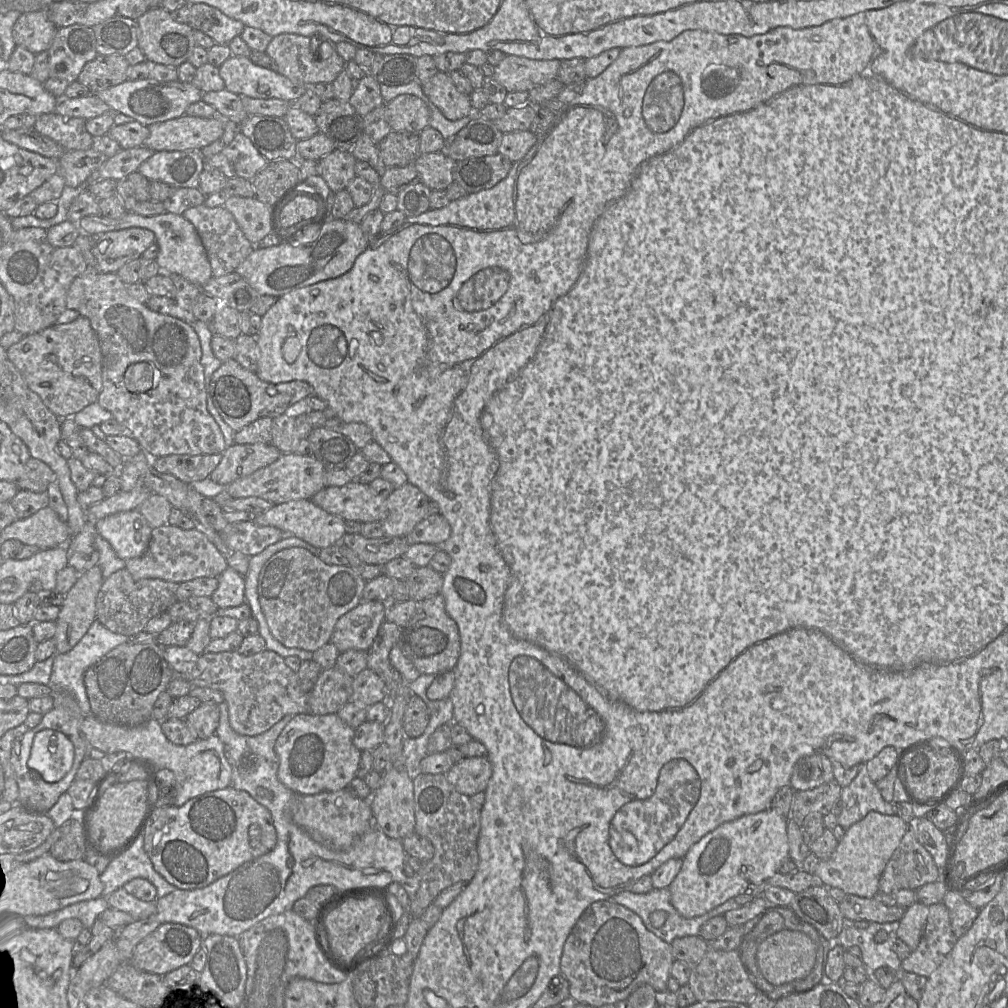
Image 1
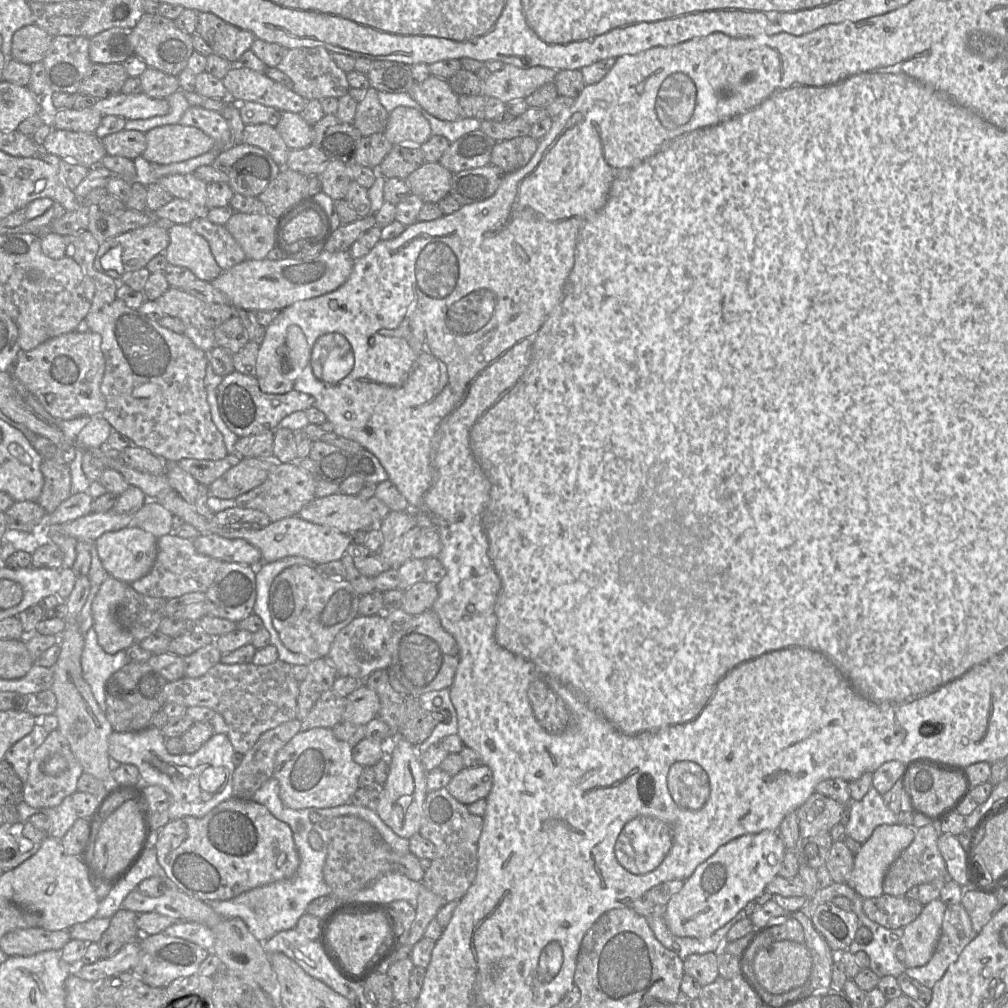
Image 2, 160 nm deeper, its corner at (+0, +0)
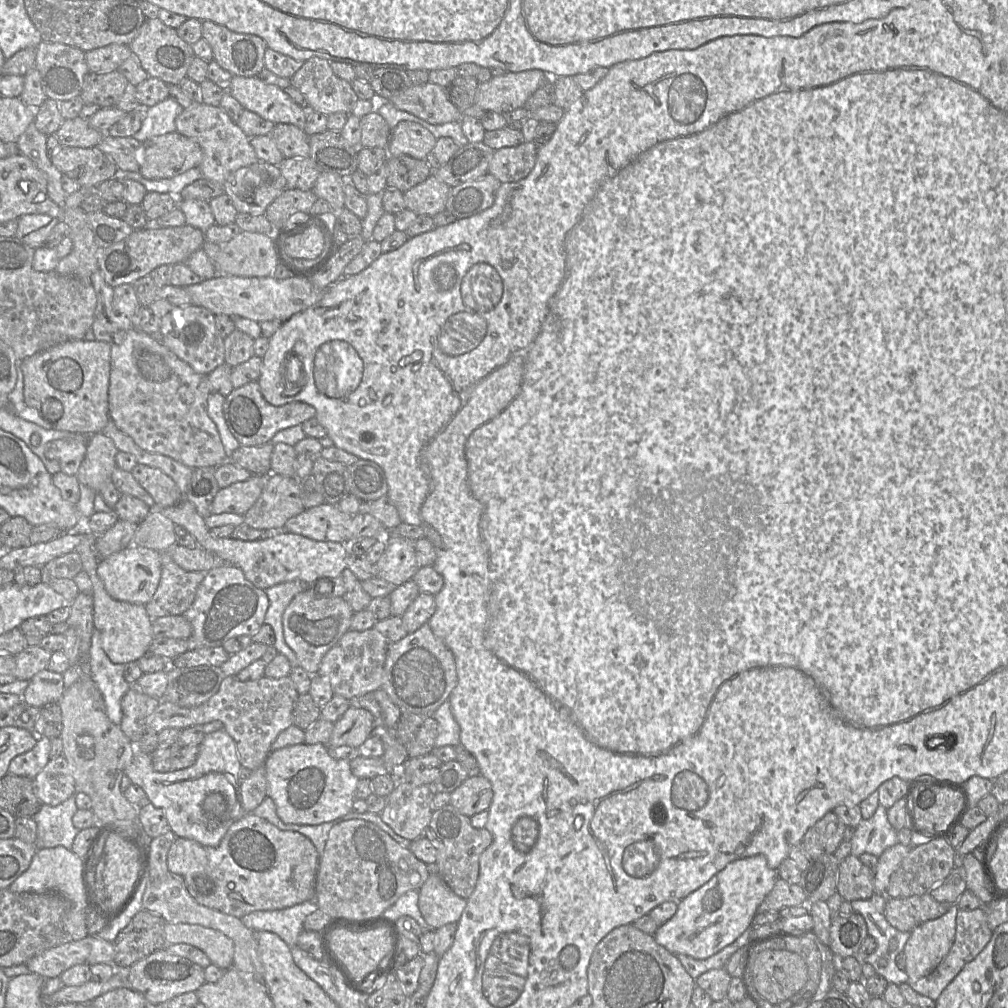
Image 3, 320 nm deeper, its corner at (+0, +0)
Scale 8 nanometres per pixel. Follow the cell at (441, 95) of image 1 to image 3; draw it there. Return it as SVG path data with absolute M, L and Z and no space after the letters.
M431 82L412 85L388 102L431 124L460 122L461 119L461 111L449 99L447 89Z

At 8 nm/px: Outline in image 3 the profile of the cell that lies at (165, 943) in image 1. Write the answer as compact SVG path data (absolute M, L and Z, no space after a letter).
M166 949L155 951L139 960L129 971L129 986L153 1004L164 1005L180 994L196 992L204 983L204 969L201 966L187 958L171 954Z

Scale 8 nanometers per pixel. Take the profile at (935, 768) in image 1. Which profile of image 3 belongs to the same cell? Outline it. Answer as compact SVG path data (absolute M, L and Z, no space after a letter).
M910 783L906 799L913 830L917 831L918 836L945 831L962 806L962 795L958 791L930 783Z

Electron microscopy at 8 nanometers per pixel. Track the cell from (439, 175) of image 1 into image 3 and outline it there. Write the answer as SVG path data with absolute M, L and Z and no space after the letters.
M432 173L426 180L404 192L405 206L417 215L433 217L446 209L450 189Z

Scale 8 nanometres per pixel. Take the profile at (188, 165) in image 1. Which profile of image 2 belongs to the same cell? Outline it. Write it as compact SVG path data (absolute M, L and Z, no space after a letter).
M194 173L167 175L158 179L173 198L189 201L193 205L206 208L207 183L197 178Z

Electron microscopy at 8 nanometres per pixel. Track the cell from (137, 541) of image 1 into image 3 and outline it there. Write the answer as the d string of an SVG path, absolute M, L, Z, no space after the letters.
M132 544L118 553L98 560L97 574L112 598L145 606L152 599L160 582L160 552Z

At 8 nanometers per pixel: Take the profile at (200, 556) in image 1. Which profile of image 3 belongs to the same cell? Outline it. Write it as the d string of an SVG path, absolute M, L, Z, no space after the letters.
M160 552L161 578L152 599L145 604L151 620L170 615L183 615L193 603L205 577L202 571L186 571L166 552Z

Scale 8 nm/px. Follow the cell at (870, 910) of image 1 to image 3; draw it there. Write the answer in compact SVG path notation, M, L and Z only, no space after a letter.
M929 893L900 898L887 898L885 917L899 931L911 932L925 921L942 916L951 904L933 899Z

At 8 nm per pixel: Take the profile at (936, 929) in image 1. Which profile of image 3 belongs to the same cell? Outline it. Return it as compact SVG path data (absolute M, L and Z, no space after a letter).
M983 908L974 910L959 909L956 915L956 931L953 943L940 963L927 975L917 979L909 978L909 985L919 994L937 1000L945 987L956 977L963 966L973 960L986 946L993 934L987 925Z

